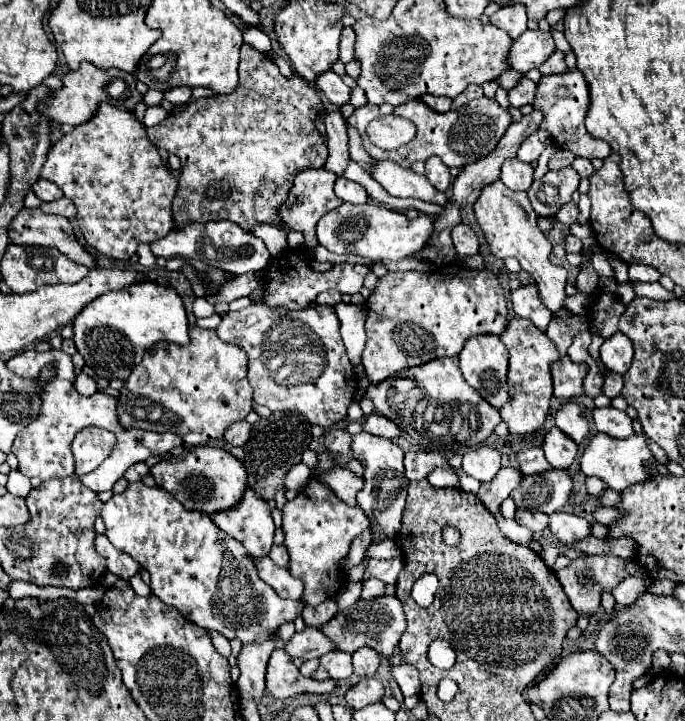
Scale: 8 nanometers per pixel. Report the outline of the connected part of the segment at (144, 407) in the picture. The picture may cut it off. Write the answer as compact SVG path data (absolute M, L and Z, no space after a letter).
M191 325L191 327L189 327L189 337L191 337L189 345L171 345L171 343L167 343L167 341L163 341L161 345L153 345L153 347L145 353L143 361L141 361L139 365L135 365L135 369L131 371L131 375L125 379L125 385L119 389L119 397L117 397L117 417L119 417L119 423L121 423L125 429L137 429L137 427L139 427L139 429L157 431L157 433L171 431L171 433L181 435L183 441L185 441L185 445L197 447L197 445L207 445L207 443L211 443L211 441L223 439L223 433L225 433L225 429L227 429L229 425L233 425L235 421L243 421L243 419L249 415L249 411L251 411L251 407L253 407L253 389L251 389L249 381L247 381L247 355L243 353L243 349L239 349L237 345L231 345L231 343L221 341L215 331L205 331L205 329L197 327L197 325Z

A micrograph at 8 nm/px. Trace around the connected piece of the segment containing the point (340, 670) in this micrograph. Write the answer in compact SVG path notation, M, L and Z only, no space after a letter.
M331 651L321 657L321 665L329 671L333 679L349 679L353 675L353 665L351 665L351 655Z

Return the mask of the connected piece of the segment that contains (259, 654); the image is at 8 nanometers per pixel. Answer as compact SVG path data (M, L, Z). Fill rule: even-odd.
M275 635L273 639L269 637L263 643L251 643L241 647L241 653L237 655L237 667L241 669L237 687L241 699L259 701L265 695L265 667L271 651L277 647L277 641L279 635Z

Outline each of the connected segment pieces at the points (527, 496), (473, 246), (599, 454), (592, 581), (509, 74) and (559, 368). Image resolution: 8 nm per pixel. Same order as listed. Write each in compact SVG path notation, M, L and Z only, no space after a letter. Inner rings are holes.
M551 469L549 473L525 475L511 497L521 509L555 513L567 503L571 487L573 483L565 469Z
M457 225L453 231L451 231L451 239L453 239L453 245L455 245L455 251L459 257L467 257L467 255L475 255L479 253L479 239L477 235L473 233L473 229L469 225Z
M597 433L585 447L585 453L581 457L581 471L587 477L597 477L597 479L605 481L607 487L613 491L623 491L639 481L647 481L653 475L657 475L655 459L653 459L651 451L647 449L643 433L641 435L633 433L631 437L625 437L625 439L613 439L609 435Z
M587 555L587 557L577 557L573 559L567 567L555 571L559 583L563 585L563 591L567 593L573 609L577 611L577 615L581 617L593 617L599 607L601 607L601 595L603 591L611 593L623 579L629 577L627 571L627 559L623 557L615 557L615 555Z
M507 69L507 71L503 71L503 73L497 77L497 83L499 83L503 89L511 89L511 87L517 85L517 81L519 81L521 77L523 77L521 73L517 73L517 71L513 71L513 69Z
M569 355L557 359L551 365L555 397L559 399L573 399L583 395L583 379L587 377L587 365L575 363Z

